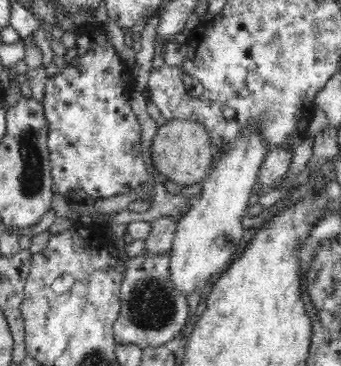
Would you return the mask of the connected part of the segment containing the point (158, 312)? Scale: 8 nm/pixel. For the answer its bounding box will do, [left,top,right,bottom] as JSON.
[114,251,188,349]

